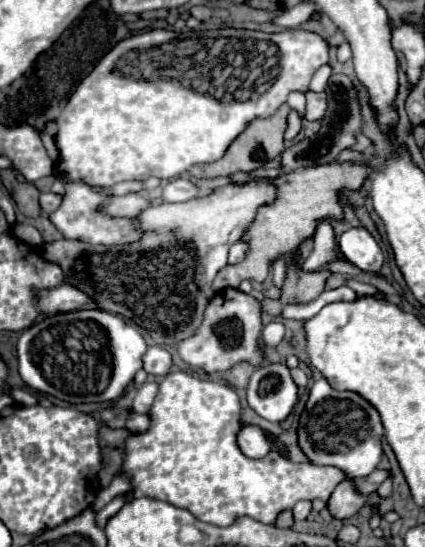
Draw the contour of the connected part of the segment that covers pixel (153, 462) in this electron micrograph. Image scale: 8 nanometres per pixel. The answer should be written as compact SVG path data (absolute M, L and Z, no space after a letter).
M170 372L160 380L158 396L150 410L150 428L142 434L132 434L126 440L126 460L122 476L134 482L134 490L128 500L148 496L164 500L176 508L192 512L198 520L216 526L230 526L240 516L250 516L264 524L274 524L278 512L292 508L298 500L328 500L336 484L344 478L342 470L332 466L314 466L310 462L296 464L280 452L270 450L260 460L252 460L236 446L236 434L240 424L240 402L236 392L218 382L200 380L186 372Z

